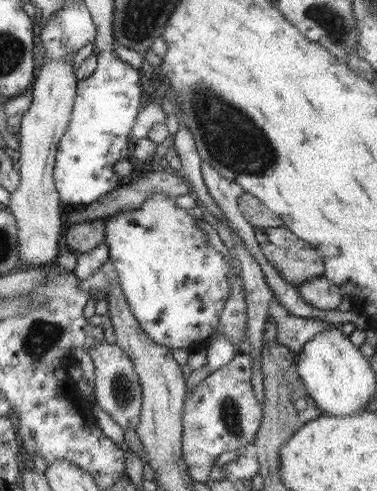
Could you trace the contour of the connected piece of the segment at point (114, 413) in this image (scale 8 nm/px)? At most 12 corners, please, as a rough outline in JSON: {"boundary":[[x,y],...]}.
{"boundary":[[99,341],[89,354],[95,401],[136,430],[142,392],[132,361]]}

